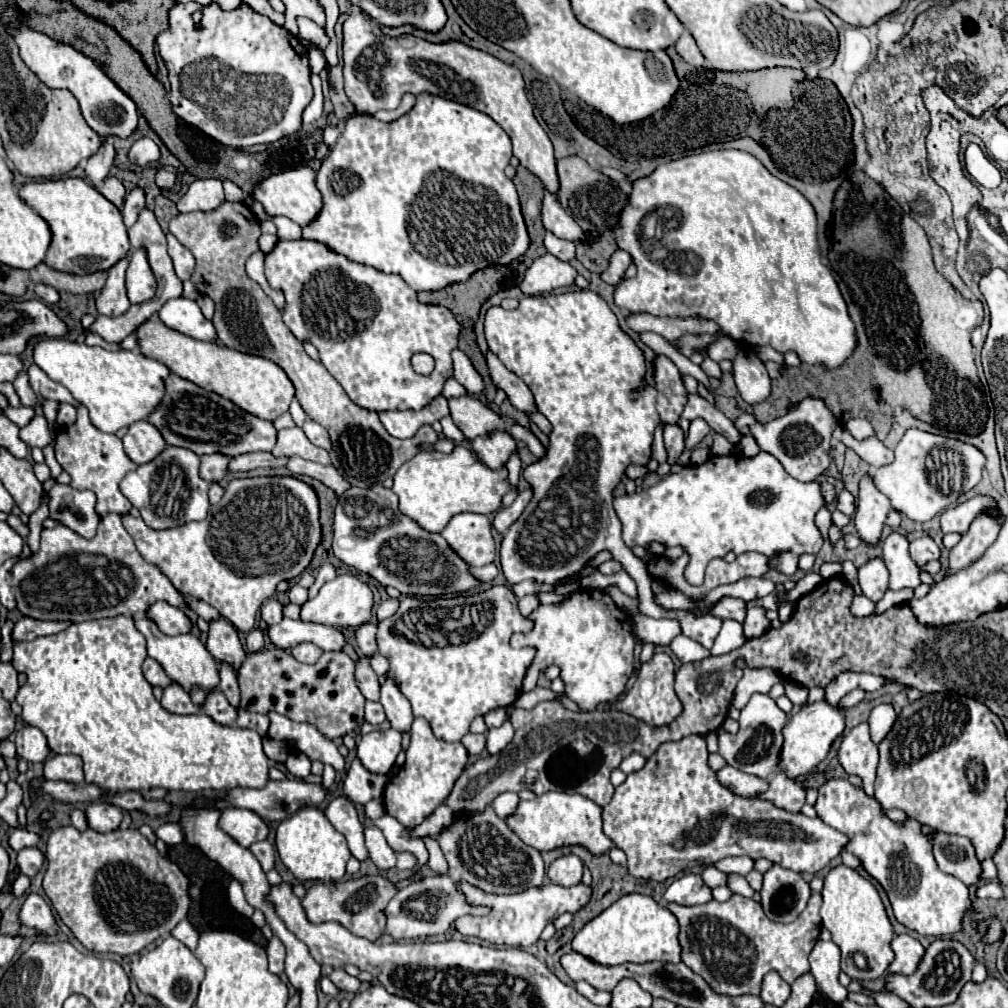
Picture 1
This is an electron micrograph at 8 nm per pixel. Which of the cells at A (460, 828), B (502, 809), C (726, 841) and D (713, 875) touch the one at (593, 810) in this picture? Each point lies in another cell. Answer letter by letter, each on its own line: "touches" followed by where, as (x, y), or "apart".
A: touches (520, 838)
B: touches (514, 812)
C: touches (603, 831)
D: apart

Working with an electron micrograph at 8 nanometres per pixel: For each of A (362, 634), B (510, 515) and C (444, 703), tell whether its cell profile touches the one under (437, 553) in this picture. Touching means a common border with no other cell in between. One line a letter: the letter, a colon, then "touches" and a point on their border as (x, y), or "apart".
A: apart
B: apart
C: touches (411, 596)

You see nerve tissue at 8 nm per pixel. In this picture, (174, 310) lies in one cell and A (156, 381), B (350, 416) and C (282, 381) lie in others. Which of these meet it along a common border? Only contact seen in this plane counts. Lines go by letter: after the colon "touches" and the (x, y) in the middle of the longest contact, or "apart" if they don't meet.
A: apart
B: touches (214, 329)
C: touches (182, 332)

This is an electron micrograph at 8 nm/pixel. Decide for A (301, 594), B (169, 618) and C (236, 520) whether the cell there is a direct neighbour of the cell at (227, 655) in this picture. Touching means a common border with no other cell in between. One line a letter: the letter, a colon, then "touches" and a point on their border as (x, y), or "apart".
A: apart
B: apart
C: touches (230, 623)

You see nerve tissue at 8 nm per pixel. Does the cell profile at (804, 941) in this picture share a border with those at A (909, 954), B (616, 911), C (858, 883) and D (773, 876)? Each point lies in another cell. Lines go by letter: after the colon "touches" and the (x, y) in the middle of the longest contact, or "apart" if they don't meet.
A: apart
B: touches (678, 929)
C: touches (819, 909)
D: touches (782, 922)

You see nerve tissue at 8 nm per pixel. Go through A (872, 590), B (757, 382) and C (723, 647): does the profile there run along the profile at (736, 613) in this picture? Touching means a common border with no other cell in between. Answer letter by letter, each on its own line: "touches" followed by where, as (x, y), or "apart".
A: apart
B: apart
C: touches (733, 620)

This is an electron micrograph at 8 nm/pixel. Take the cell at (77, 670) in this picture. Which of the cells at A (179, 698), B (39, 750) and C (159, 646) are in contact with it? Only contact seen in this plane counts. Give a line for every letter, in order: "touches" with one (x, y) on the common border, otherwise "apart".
A: touches (177, 713)
B: touches (41, 732)
C: touches (142, 635)

